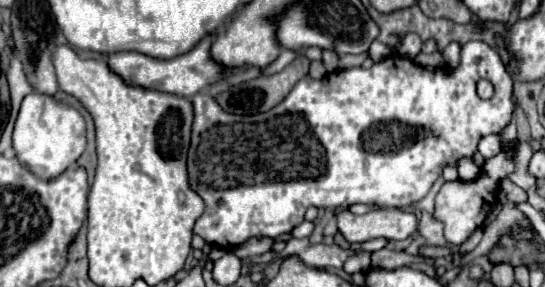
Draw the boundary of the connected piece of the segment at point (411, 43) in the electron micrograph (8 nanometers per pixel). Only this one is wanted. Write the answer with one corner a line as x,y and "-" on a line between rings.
410,34
410,36
406,36
406,38
402,40
402,48
400,48
398,52
400,52
404,58
414,60
414,56
420,52
420,48
422,48
422,38
416,36
416,34

